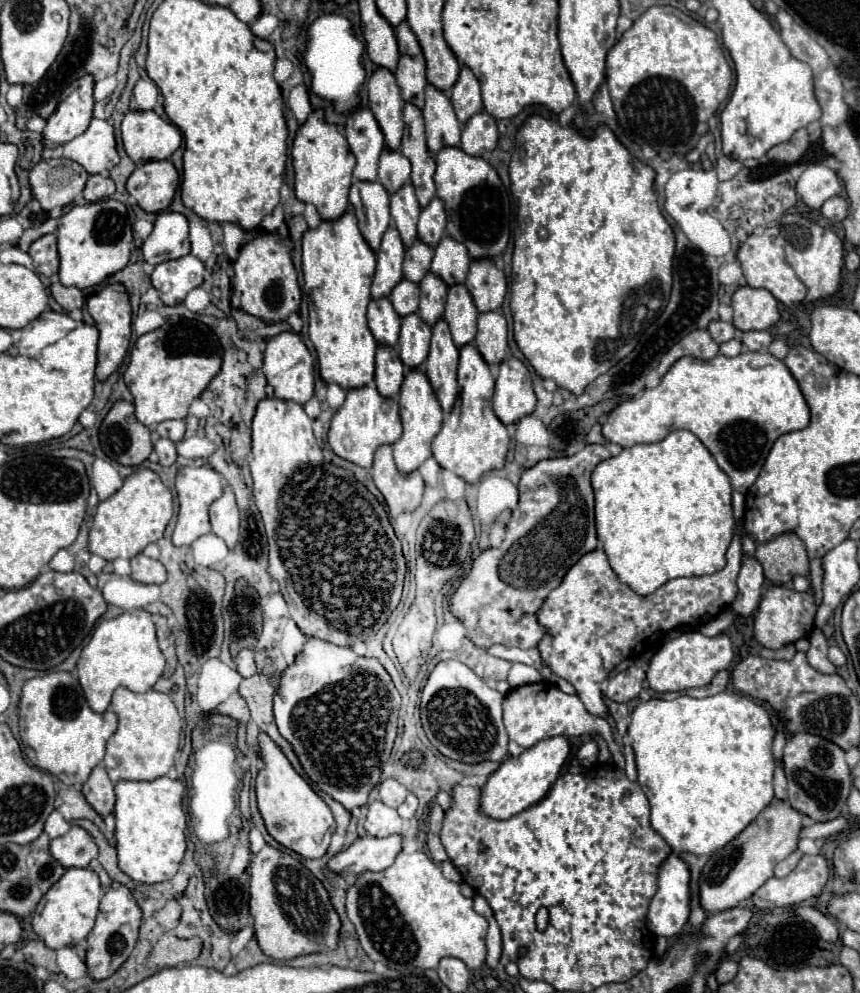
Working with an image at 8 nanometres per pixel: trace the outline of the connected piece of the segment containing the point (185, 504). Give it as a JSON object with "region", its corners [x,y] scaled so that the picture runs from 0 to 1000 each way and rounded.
{"region":[[[243,468],[210,470],[206,474],[203,492],[206,492],[206,503],[208,503],[208,519],[206,519],[206,529],[203,529],[203,535],[201,535],[201,547],[203,549],[222,549],[234,539],[245,537],[243,509],[248,505],[252,505],[252,501],[257,501],[259,484],[257,484],[257,478]]]}

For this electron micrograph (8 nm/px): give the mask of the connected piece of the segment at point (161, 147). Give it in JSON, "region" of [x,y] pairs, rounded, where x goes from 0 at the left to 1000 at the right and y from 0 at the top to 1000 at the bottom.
{"region":[[[150,112],[141,124],[141,138],[145,154],[155,160],[157,166],[178,160],[197,160],[210,146],[210,132],[201,124],[190,122],[178,112]]]}

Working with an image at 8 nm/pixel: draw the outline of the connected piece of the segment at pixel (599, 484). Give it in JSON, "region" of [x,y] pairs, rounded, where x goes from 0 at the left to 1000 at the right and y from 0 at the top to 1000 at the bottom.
{"region":[[[780,434],[766,446],[736,448],[722,458],[699,464],[687,478],[692,492],[692,530],[717,581],[743,599],[757,599],[778,583],[824,579],[843,571],[843,555],[852,541],[848,480],[834,470],[829,458],[801,434]]]}

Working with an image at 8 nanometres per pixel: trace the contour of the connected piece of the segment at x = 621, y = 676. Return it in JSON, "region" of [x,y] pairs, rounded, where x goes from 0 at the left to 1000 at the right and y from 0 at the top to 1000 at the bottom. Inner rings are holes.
{"region":[[[734,670],[727,676],[708,682],[703,702],[713,704],[717,708],[729,708],[743,700],[748,686],[750,686],[750,676],[741,670]]]}

